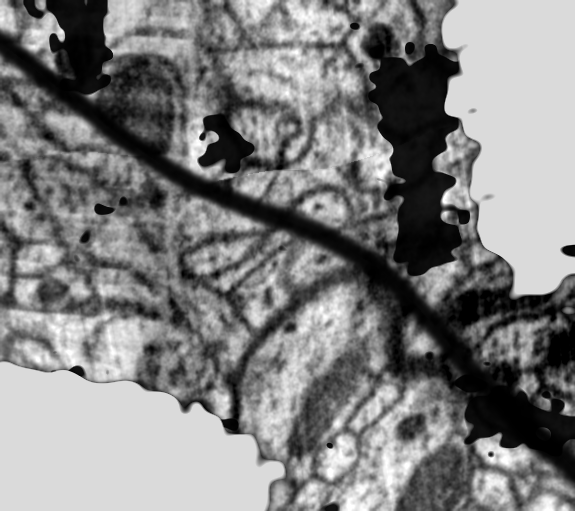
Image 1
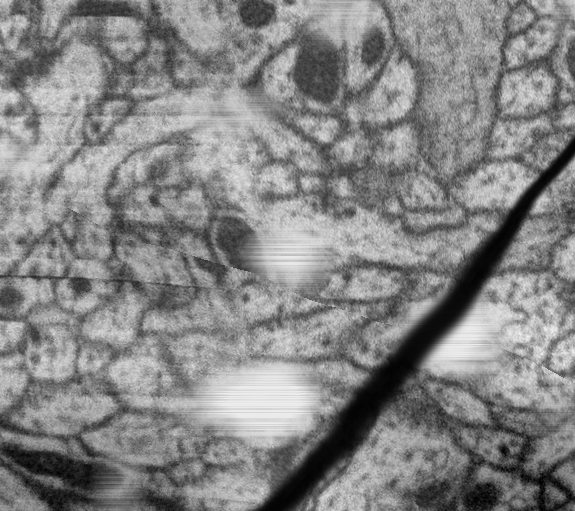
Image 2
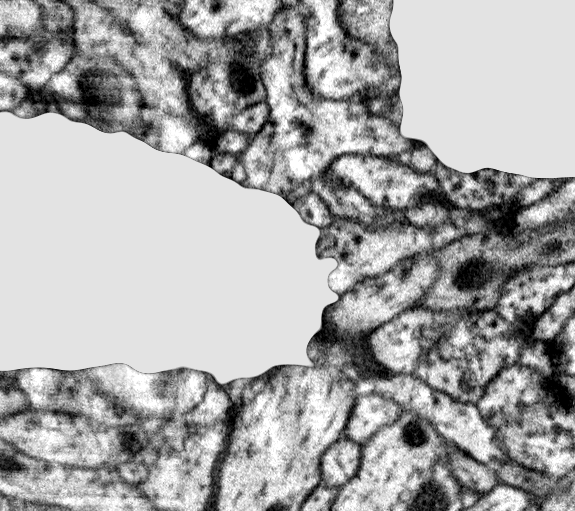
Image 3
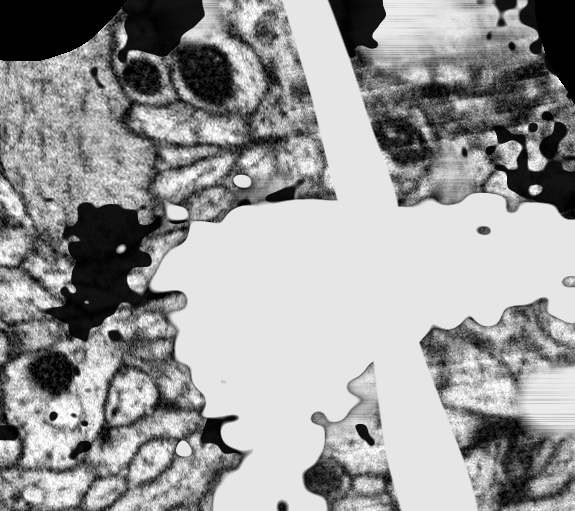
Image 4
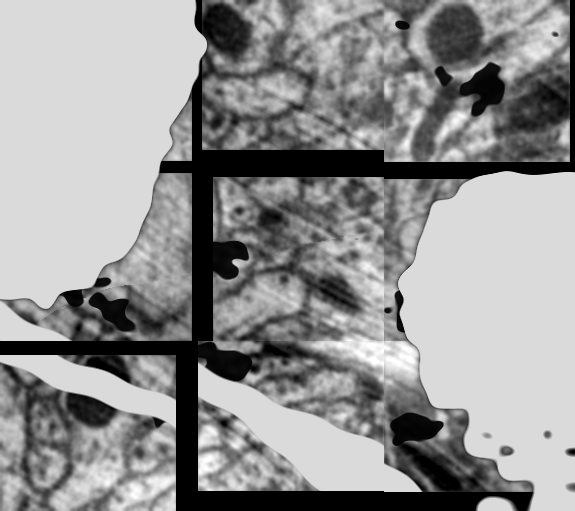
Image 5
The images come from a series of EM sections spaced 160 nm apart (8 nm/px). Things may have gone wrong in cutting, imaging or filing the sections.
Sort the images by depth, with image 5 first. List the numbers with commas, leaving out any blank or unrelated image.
5, 4, 2, 3, 1

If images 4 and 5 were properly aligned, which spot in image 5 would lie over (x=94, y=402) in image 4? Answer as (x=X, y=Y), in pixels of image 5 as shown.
(x=134, y=423)

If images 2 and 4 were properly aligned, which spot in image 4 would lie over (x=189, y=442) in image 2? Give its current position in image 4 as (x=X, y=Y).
(x=351, y=464)

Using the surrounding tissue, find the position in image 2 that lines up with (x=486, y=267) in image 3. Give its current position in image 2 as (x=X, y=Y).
(x=552, y=239)

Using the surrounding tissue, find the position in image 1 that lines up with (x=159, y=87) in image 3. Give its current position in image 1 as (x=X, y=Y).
(x=191, y=103)

